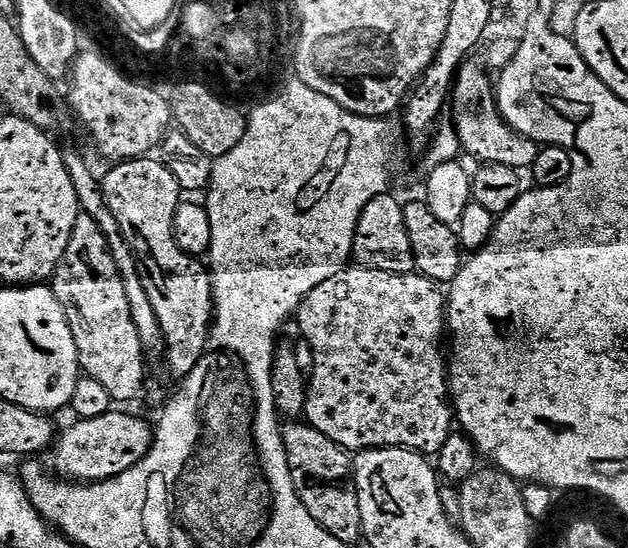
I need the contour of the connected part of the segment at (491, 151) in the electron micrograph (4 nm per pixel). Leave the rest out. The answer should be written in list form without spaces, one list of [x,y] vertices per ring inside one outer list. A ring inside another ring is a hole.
[[[473,60],[462,63],[454,79],[452,91],[452,125],[458,131],[458,140],[463,151],[466,150],[479,163],[508,164],[508,168],[516,168],[523,172],[533,167],[540,146],[531,138],[518,134],[507,124],[498,110],[498,96],[495,83],[485,65],[477,66]],[[487,74],[487,75],[486,75]]]

